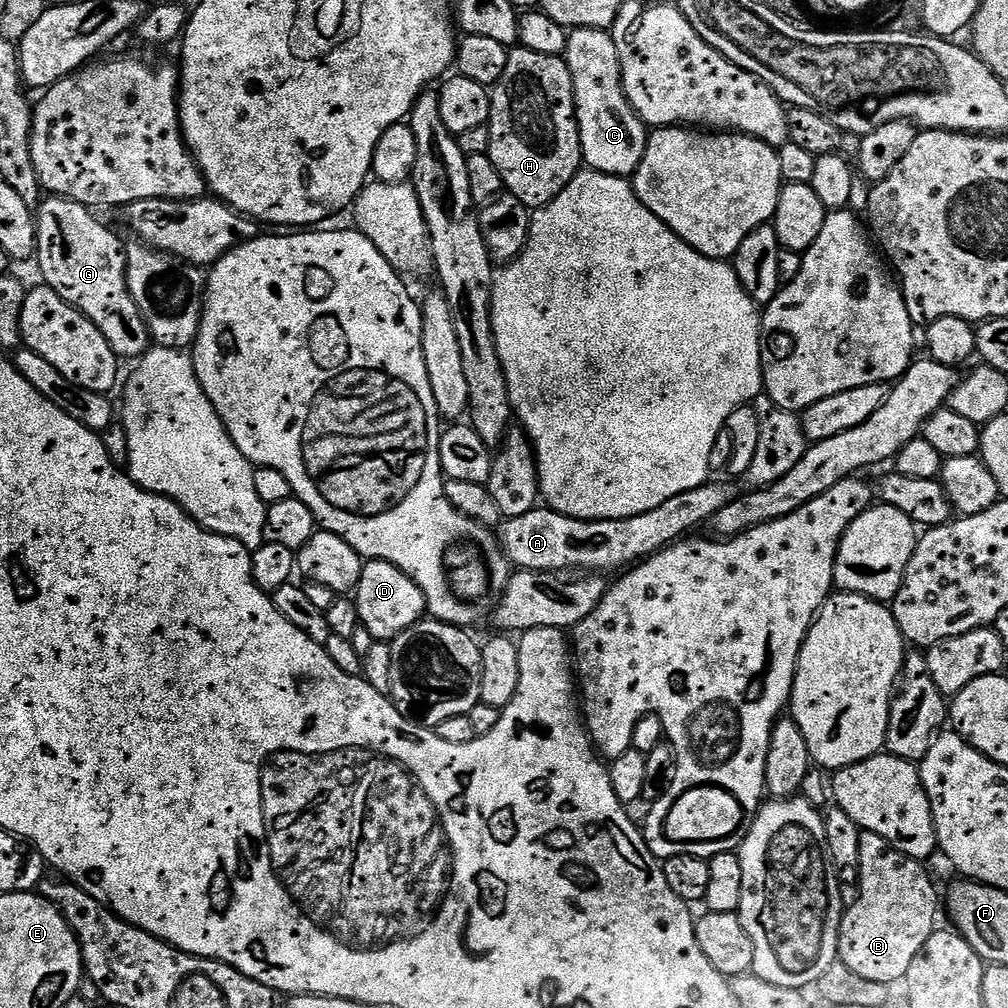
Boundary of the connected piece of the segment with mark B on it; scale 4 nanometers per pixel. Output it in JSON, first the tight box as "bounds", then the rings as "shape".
{"bounds":[839,831,938,986],"shape":[[[861,831],[858,869],[860,897],[853,904],[851,901],[844,915],[840,917],[839,963],[850,966],[854,974],[859,974],[869,982],[882,982],[892,986],[895,985],[895,980],[903,981],[910,970],[910,962],[918,958],[918,950],[926,946],[926,938],[930,938],[930,934],[938,928],[936,896],[932,893],[931,879],[933,880],[933,877],[929,869],[921,861],[910,858],[905,852],[899,852],[886,842],[886,838],[873,832]]]}

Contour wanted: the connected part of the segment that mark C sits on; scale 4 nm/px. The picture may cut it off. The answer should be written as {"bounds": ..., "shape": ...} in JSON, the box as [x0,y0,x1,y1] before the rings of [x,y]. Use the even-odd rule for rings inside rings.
{"bounds":[566,28,650,177],"shape":[[[603,28],[571,29],[566,59],[576,99],[576,121],[580,127],[583,163],[594,172],[631,177],[642,162],[650,132],[624,93],[620,59],[611,31]]]}

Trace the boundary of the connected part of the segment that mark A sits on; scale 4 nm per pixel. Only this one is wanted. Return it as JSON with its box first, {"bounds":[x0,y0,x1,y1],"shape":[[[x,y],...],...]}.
{"bounds":[502,482,730,572],"shape":[[[709,482],[698,486],[694,490],[686,490],[686,494],[678,494],[674,498],[670,498],[670,502],[662,502],[660,506],[649,512],[642,512],[637,516],[630,516],[621,520],[579,520],[573,516],[563,516],[561,512],[556,511],[551,506],[537,506],[526,514],[513,516],[503,521],[502,547],[513,565],[520,564],[516,566],[534,572],[588,570],[593,566],[600,566],[596,564],[616,564],[619,560],[636,562],[671,545],[674,541],[689,533],[686,531],[696,527],[703,520],[704,523],[711,521],[712,516],[718,514],[718,510],[722,510],[729,499],[730,493],[722,485]]]}

